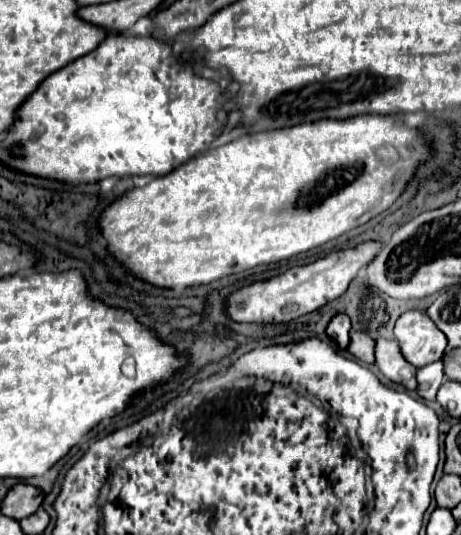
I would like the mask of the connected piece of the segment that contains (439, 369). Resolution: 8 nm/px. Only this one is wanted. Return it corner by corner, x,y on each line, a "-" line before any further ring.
433,362
417,370
417,394
425,400
435,400
439,386
443,384
443,364

